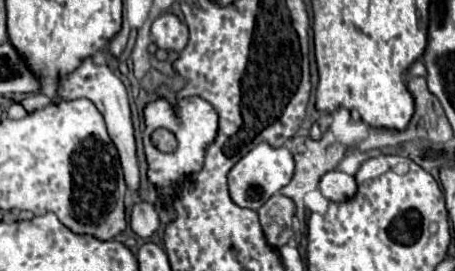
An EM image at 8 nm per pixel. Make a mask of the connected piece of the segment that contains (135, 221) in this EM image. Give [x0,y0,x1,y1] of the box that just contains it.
[131,202,159,238]

